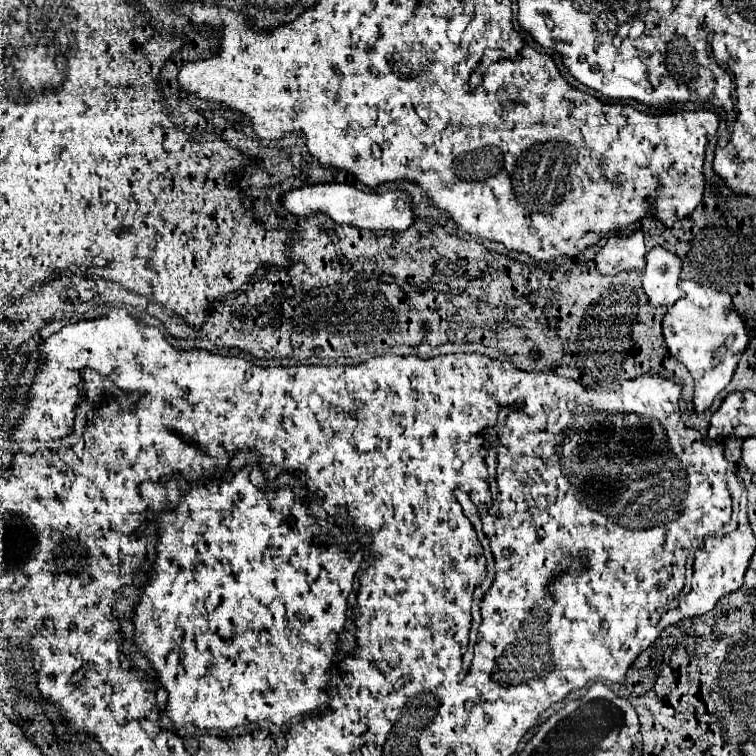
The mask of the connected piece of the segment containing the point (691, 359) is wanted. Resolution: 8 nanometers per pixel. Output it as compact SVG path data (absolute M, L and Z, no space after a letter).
M682 280L682 284L688 286L684 290L686 296L668 308L662 320L662 332L670 356L678 358L696 382L694 410L696 414L702 414L714 402L714 398L728 386L732 372L744 348L748 346L748 334L744 320L734 312L730 294L704 288L690 280Z

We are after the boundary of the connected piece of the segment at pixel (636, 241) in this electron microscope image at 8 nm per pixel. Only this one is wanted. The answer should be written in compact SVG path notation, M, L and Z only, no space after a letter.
M634 232L630 238L610 236L594 262L602 276L616 276L620 272L640 272L644 268L644 234Z

